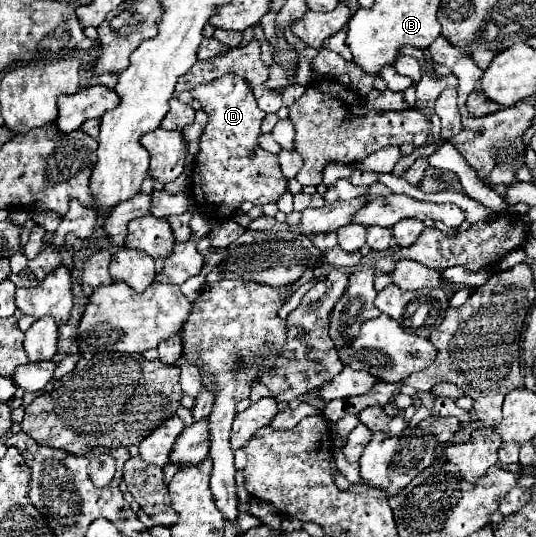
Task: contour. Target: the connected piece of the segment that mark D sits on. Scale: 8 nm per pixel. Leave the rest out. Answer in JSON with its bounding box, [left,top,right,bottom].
[191,73,287,221]

